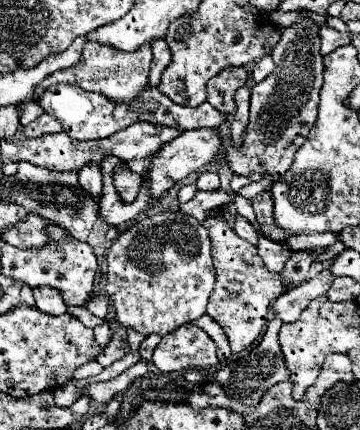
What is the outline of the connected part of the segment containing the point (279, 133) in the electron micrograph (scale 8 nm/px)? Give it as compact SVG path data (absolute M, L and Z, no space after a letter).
M302 16L296 24L282 28L280 42L272 50L276 68L266 80L262 80L260 84L256 84L252 88L250 126L246 130L244 144L240 148L234 148L234 146L226 148L226 160L230 162L232 172L244 174L244 176L248 176L248 172L260 172L260 174L272 174L274 180L280 180L282 174L292 164L296 150L308 136L310 128L316 122L316 114L318 114L318 90L322 84L322 74L324 74L324 64L322 64L322 54L320 54L320 28L322 26L314 20L310 20L308 16Z

